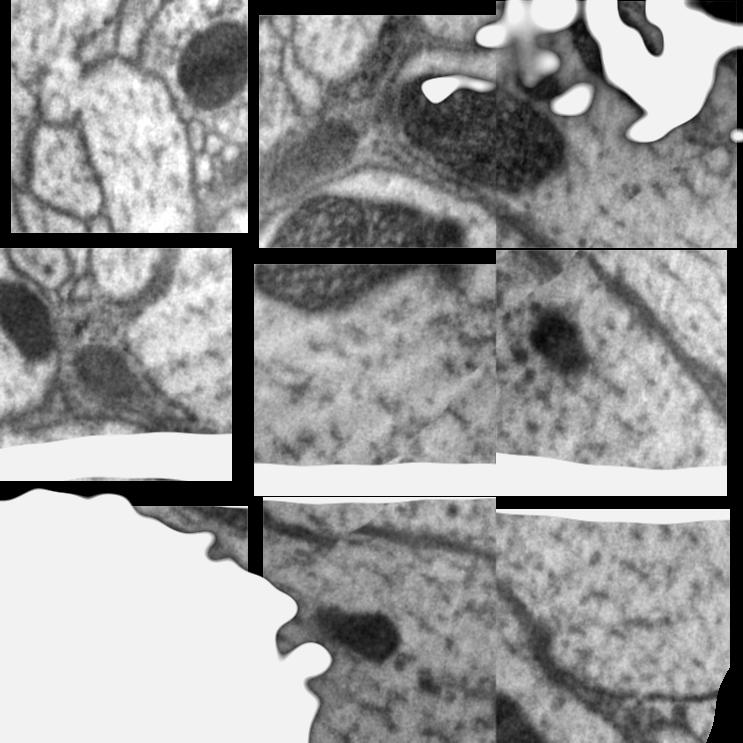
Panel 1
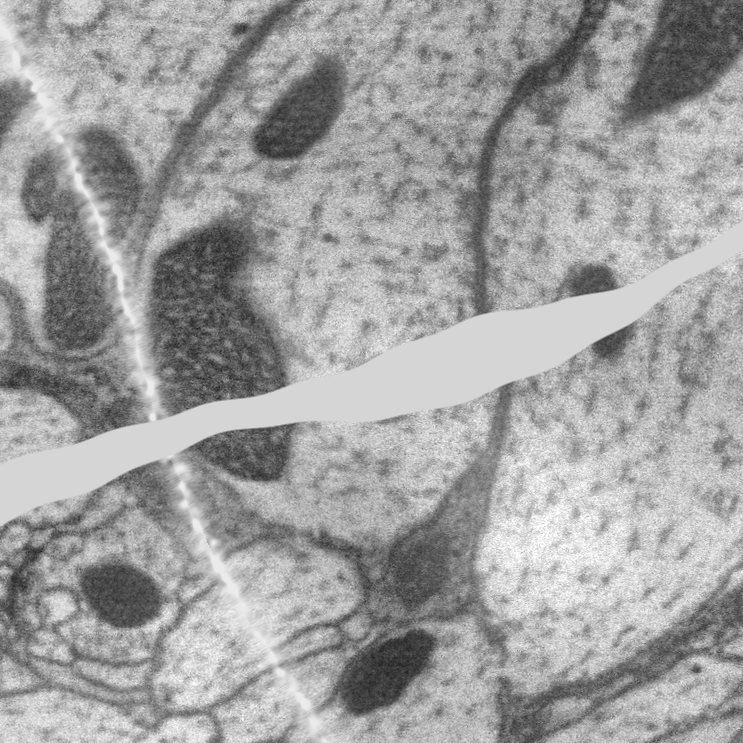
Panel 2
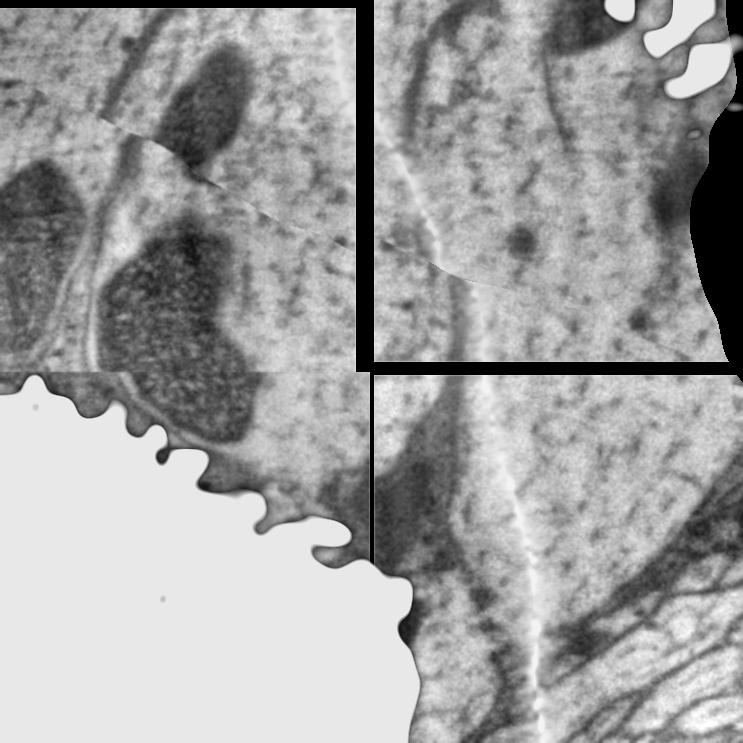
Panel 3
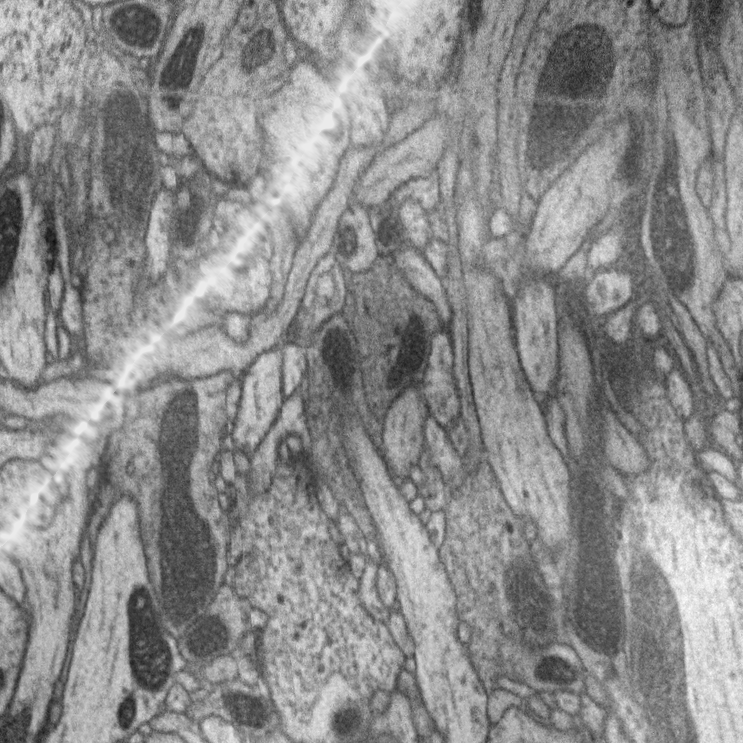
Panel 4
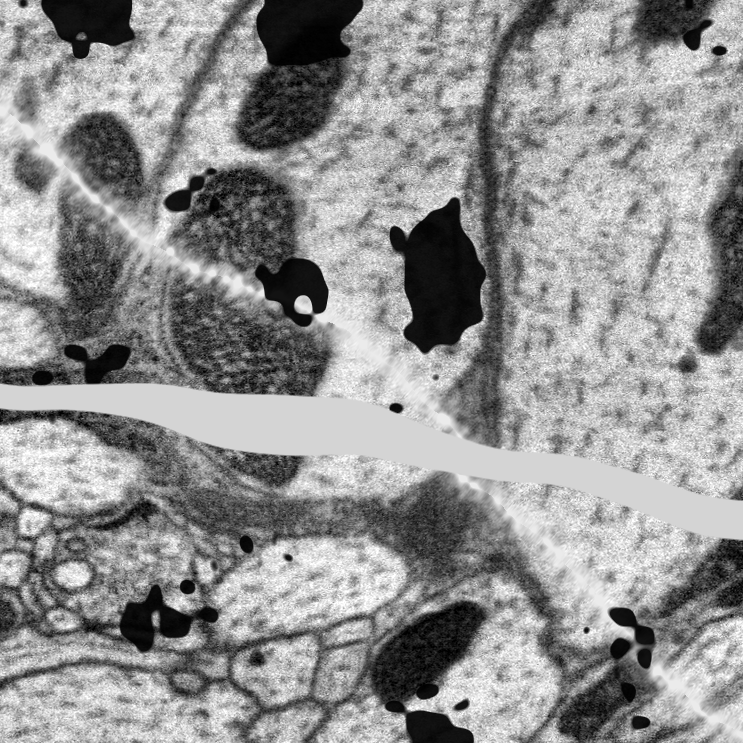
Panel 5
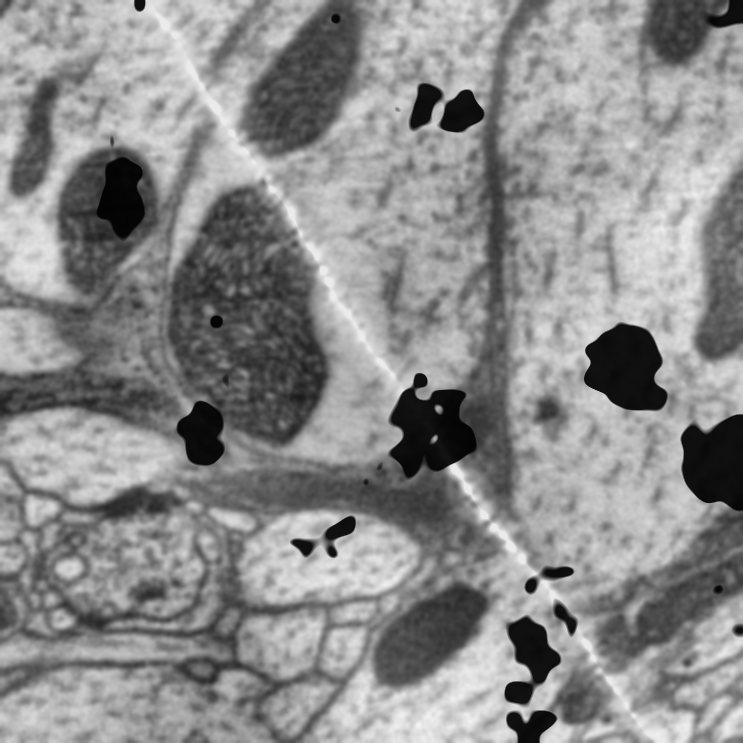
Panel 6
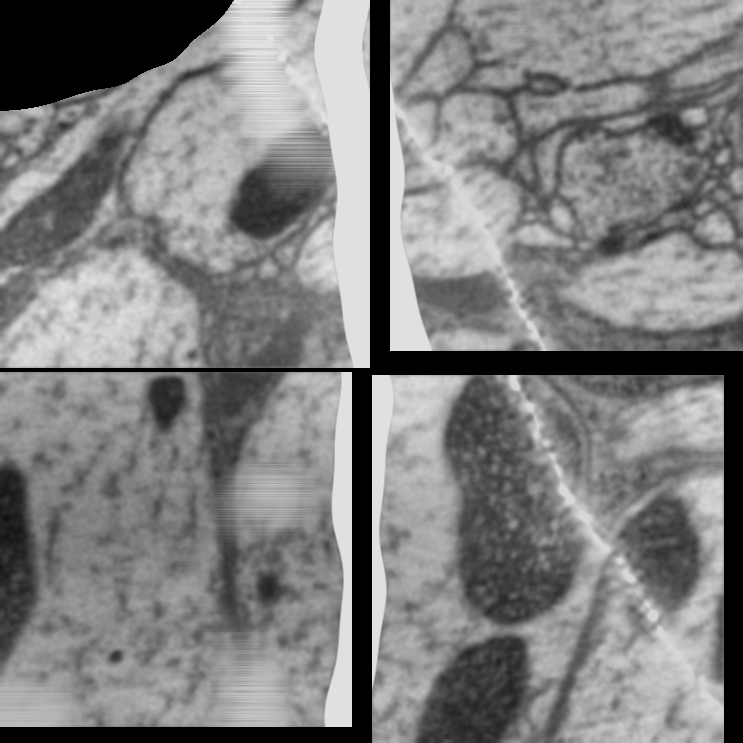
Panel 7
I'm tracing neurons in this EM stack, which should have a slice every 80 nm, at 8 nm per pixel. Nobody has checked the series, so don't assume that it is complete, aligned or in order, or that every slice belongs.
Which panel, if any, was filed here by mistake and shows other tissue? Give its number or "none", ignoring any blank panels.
4

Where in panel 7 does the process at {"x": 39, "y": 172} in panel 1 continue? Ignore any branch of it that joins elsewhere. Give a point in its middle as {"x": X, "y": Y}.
{"x": 480, "y": 125}

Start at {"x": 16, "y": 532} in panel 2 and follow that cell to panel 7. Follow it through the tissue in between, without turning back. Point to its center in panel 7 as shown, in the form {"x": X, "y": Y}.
{"x": 717, "y": 228}

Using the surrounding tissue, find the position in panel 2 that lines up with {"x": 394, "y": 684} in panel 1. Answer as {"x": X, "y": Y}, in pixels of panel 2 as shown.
{"x": 640, "y": 263}

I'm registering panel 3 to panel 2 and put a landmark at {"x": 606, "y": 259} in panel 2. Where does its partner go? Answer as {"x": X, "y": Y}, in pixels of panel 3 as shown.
{"x": 530, "y": 206}

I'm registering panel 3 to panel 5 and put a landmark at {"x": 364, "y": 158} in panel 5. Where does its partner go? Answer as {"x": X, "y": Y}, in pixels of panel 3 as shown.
{"x": 279, "y": 171}

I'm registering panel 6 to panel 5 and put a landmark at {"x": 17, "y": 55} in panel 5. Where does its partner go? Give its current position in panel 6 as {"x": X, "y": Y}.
{"x": 25, "y": 98}

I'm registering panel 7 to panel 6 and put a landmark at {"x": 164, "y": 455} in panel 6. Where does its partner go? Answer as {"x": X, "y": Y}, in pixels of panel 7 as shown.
{"x": 611, "y": 292}

